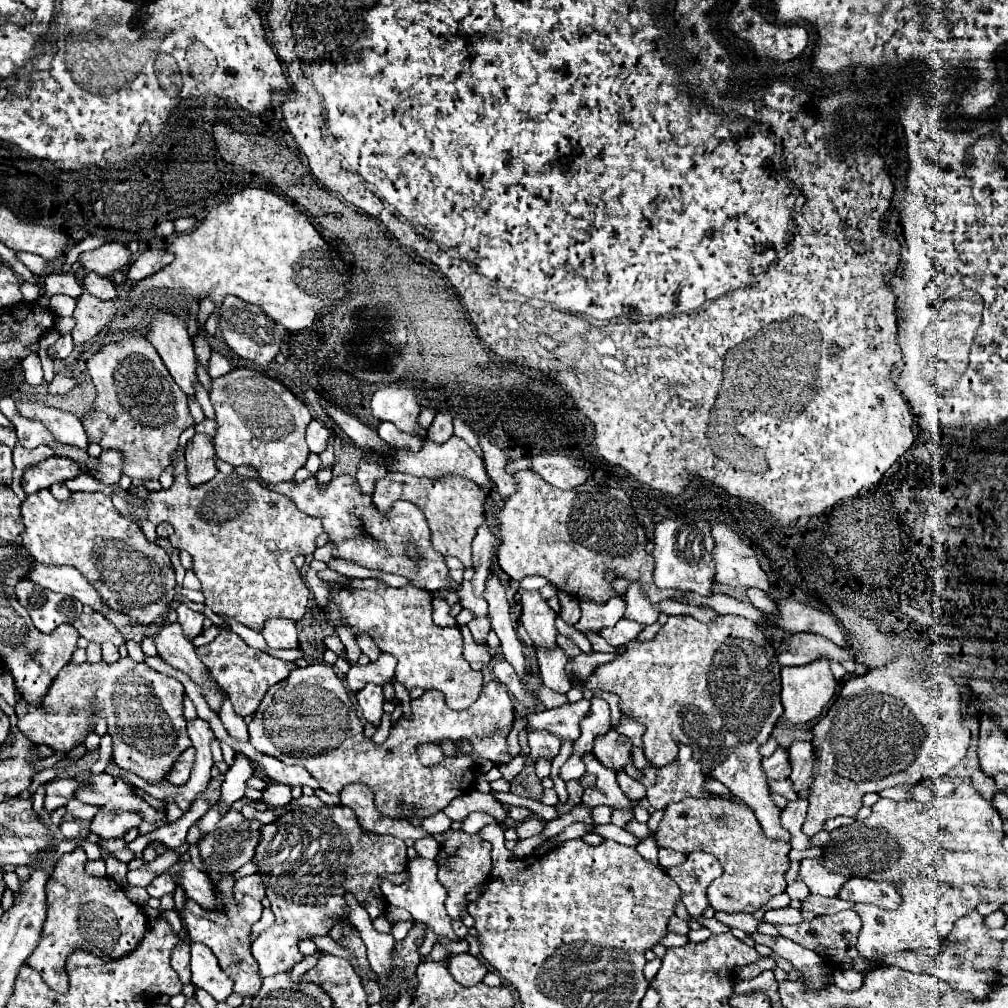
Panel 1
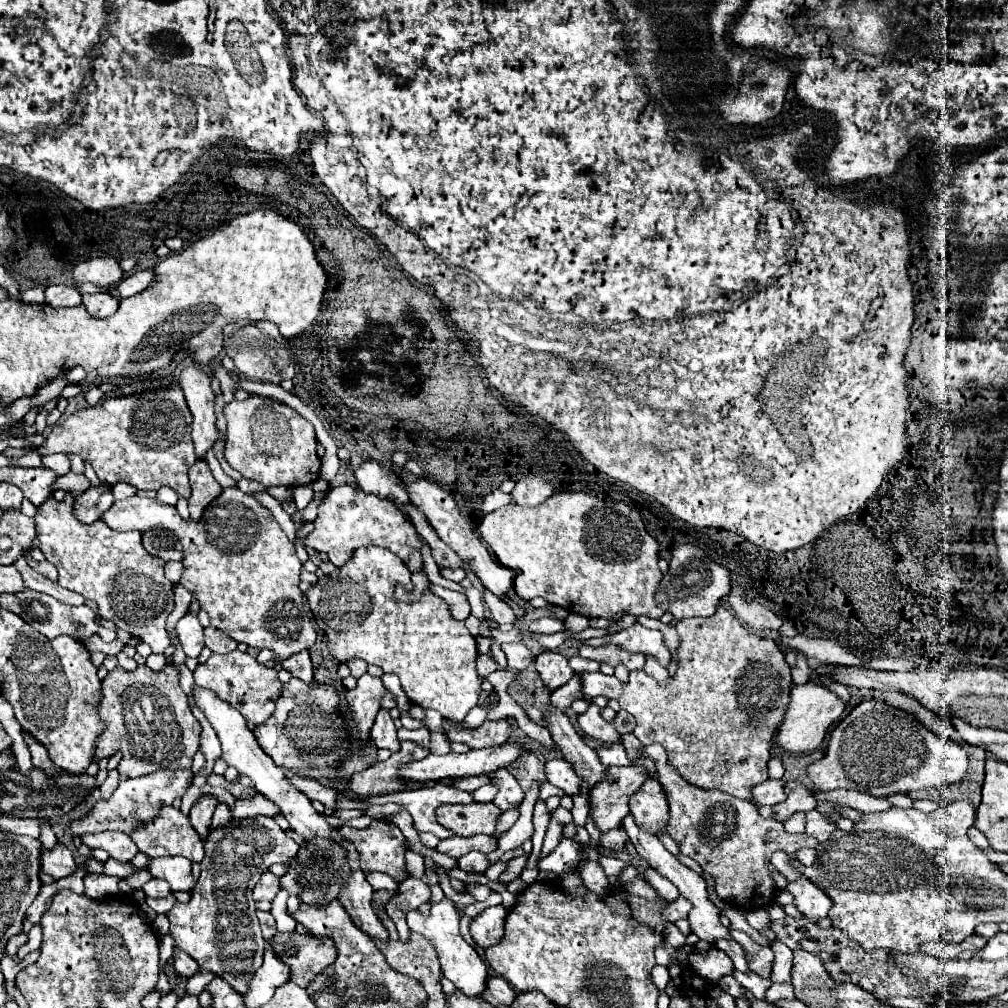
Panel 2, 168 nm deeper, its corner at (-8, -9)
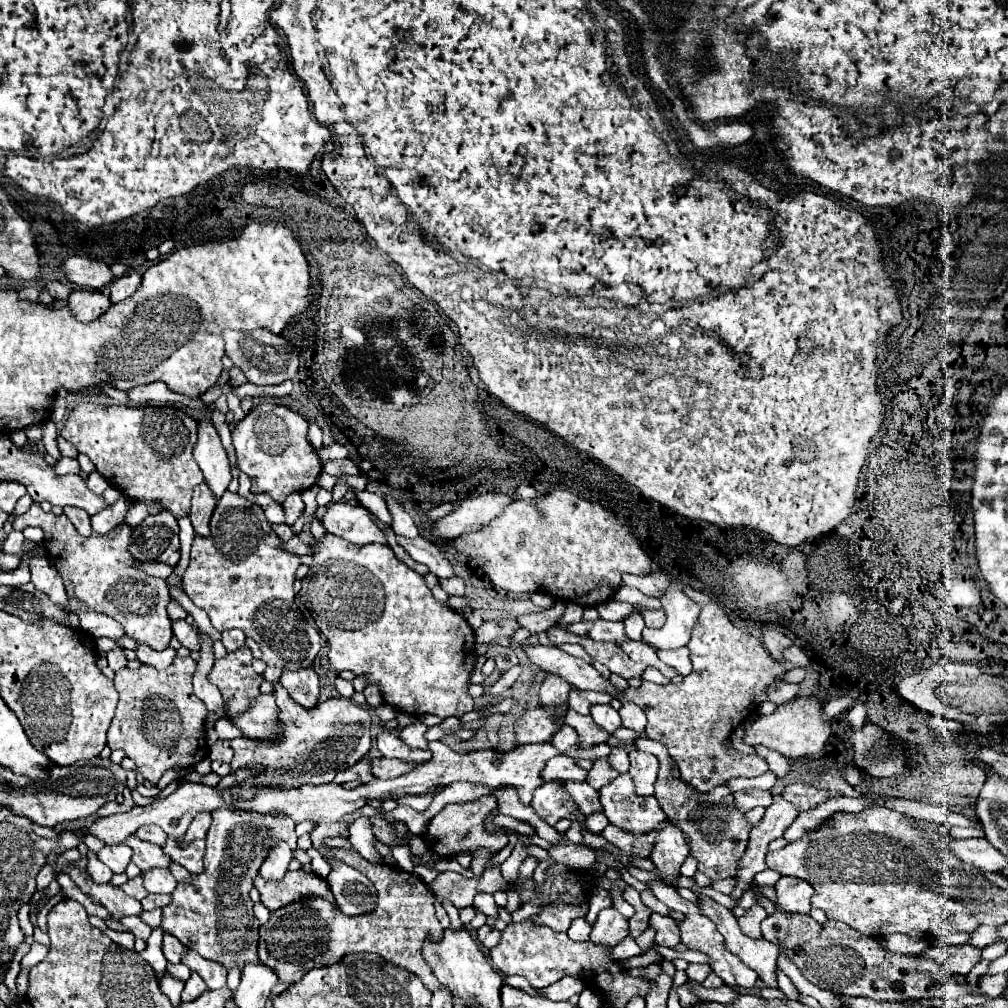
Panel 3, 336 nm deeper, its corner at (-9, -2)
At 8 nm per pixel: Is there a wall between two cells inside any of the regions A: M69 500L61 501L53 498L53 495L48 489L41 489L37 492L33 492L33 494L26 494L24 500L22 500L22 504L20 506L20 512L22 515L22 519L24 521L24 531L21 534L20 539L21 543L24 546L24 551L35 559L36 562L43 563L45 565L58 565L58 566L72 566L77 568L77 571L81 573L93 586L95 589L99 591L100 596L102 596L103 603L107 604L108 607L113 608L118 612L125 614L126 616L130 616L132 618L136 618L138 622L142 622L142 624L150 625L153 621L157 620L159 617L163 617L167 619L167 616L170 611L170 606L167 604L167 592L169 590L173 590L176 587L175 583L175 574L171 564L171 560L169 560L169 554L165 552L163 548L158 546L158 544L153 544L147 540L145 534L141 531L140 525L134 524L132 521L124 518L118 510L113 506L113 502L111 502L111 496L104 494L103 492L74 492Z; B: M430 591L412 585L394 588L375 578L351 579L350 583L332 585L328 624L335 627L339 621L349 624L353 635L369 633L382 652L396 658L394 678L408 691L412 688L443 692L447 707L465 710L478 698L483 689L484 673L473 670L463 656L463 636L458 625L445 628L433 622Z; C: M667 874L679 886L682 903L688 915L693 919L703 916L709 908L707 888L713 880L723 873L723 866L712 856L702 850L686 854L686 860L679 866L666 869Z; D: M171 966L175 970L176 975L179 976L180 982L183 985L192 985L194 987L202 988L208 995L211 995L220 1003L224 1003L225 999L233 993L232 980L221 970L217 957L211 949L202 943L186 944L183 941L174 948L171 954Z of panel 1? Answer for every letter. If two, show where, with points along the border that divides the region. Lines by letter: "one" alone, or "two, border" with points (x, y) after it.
A: one
B: one
C: one
D: two, border (190, 944), (189, 971), (192, 984)

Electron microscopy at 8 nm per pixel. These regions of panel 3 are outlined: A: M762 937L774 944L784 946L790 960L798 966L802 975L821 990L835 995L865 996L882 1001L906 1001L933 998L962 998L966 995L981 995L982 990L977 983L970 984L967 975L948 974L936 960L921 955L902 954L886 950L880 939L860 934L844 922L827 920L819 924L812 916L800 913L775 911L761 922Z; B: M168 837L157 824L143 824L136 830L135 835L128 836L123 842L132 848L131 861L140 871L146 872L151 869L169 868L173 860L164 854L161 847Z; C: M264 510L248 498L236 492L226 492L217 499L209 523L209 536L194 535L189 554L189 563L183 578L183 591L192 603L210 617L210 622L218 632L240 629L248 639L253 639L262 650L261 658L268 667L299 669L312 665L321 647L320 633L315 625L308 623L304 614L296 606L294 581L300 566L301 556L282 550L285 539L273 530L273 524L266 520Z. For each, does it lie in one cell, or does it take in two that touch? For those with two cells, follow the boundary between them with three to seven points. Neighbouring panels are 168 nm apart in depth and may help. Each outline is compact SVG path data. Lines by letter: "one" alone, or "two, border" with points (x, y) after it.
A: one
B: two, border (134, 837), (149, 843), (156, 843), (160, 846)
C: one

